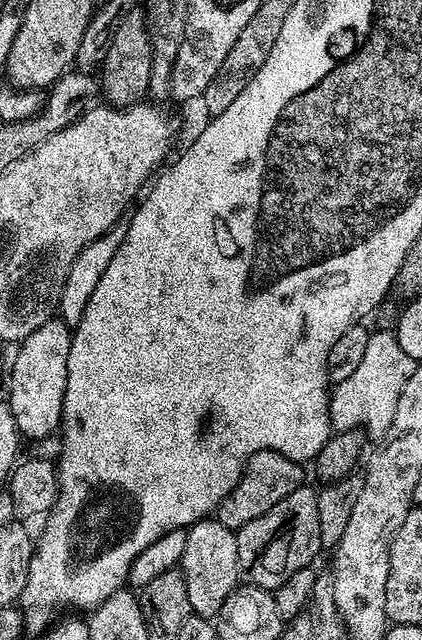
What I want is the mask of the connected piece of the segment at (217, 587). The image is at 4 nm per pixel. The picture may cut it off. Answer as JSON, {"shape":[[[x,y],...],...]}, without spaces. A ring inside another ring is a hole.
{"shape":[[[215,518],[195,522],[187,529],[187,546],[183,546],[180,565],[183,578],[187,582],[187,602],[191,602],[191,613],[195,616],[216,618],[223,602],[238,587],[239,546],[234,529],[223,526]]]}

